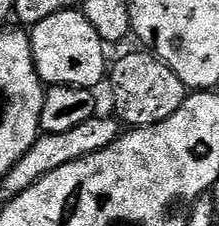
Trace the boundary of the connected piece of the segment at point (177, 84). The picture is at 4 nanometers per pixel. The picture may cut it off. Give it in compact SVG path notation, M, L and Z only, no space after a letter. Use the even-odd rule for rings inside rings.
M139 52L143 53L125 54L116 65L114 62L109 69L111 97L115 100L115 110L113 110L113 113L127 127L142 127L144 125L161 123L165 119L169 119L169 115L173 115L173 111L177 111L177 107L181 107L181 103L189 96L187 86L181 83L181 79L177 79L175 72L165 62L159 60L158 57L152 55L150 52Z

